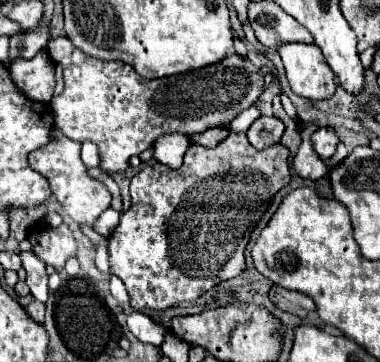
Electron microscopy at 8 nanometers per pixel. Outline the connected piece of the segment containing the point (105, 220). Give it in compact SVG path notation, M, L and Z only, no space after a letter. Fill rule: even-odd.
M107 209L105 213L101 213L99 215L99 219L93 223L93 229L99 233L99 235L103 235L103 237L109 237L111 233L113 233L113 229L117 227L117 223L119 223L119 211L115 211L115 209Z

